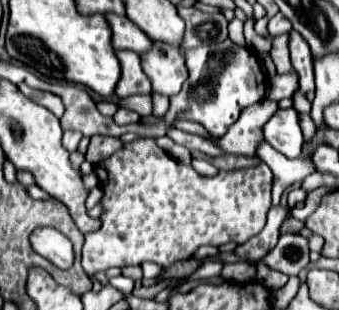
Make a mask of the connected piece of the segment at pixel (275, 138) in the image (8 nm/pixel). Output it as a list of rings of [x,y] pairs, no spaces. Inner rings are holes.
[[[294,108],[276,110],[264,126],[264,138],[274,149],[288,158],[301,156],[304,137]]]

